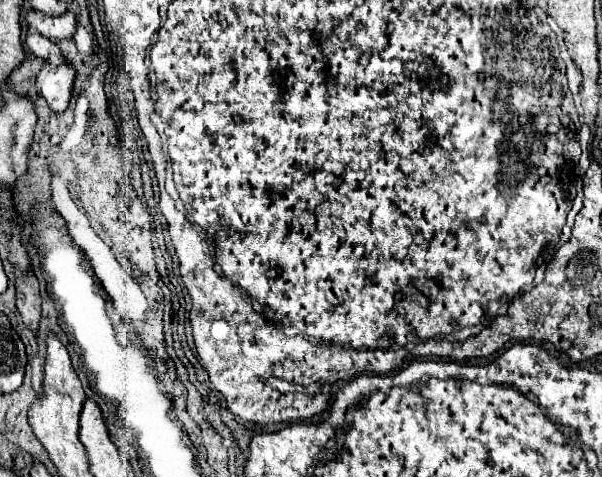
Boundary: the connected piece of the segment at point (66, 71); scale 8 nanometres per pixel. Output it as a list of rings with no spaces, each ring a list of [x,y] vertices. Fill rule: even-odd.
[[[47,63],[37,75],[37,89],[47,99],[53,111],[65,111],[71,101],[75,69],[69,63],[53,65]]]

